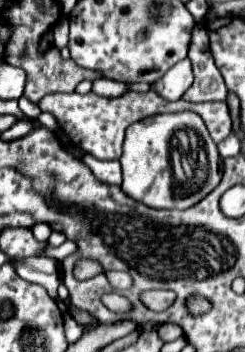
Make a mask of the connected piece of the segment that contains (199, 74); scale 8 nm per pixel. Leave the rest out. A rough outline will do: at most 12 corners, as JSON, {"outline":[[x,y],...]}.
{"outline":[[204,23],[192,29],[194,83],[186,101],[226,101],[228,89],[210,55]]}

